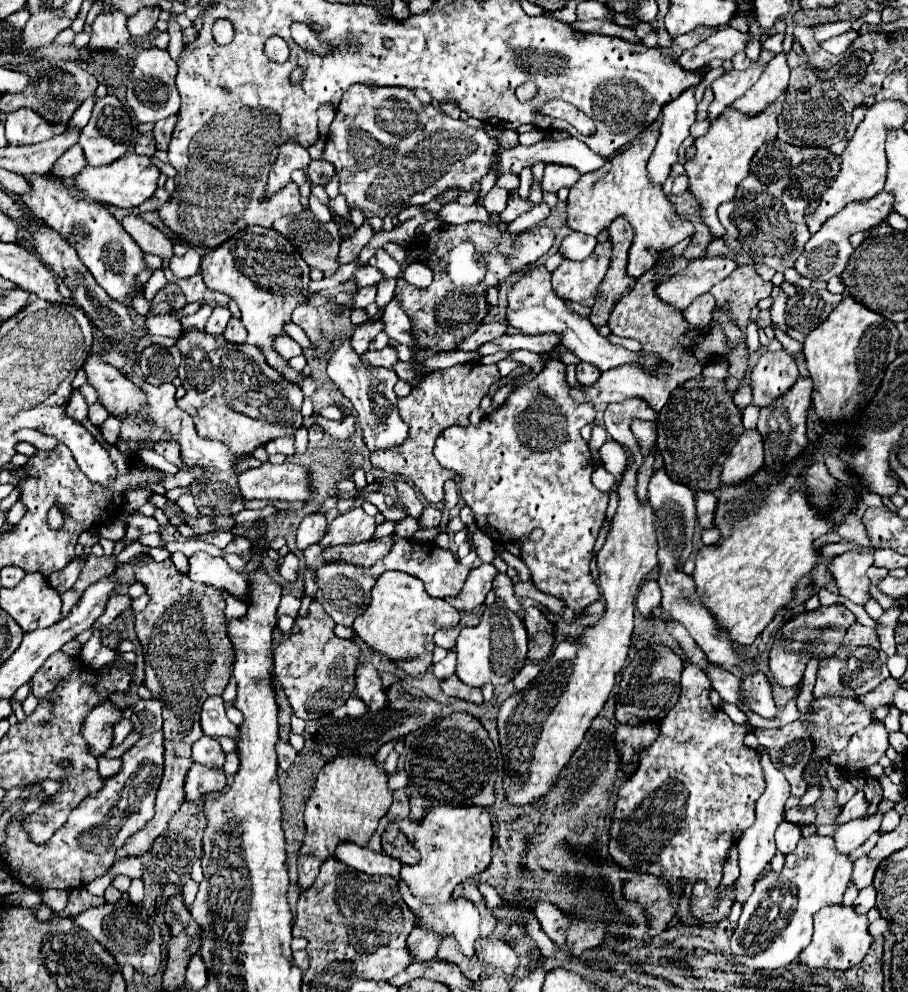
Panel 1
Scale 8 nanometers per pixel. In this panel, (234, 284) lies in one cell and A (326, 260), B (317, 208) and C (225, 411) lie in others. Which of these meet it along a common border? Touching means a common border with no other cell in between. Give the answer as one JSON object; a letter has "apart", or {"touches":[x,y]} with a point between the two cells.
{"A":{"touches":[292,245]},"B":"apart","C":{"touches":[276,369]}}

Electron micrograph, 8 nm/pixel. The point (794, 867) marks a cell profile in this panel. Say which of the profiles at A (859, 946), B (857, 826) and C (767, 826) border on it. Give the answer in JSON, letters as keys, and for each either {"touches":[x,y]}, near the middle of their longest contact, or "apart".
{"A":{"touches":[812,926]},"B":{"touches":[836,847]},"C":{"touches":[754,884]}}

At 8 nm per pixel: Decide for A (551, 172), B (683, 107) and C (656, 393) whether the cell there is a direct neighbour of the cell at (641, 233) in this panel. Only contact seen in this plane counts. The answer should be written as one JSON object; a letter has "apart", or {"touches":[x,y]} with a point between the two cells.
{"A":{"touches":[576,182]},"B":{"touches":[647,163]},"C":{"touches":[644,273]}}

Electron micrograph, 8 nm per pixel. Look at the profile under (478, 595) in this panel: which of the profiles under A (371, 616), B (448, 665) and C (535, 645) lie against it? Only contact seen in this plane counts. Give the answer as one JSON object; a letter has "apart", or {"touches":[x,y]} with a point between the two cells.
{"A":{"touches":[452,606]},"B":"apart","C":"apart"}

